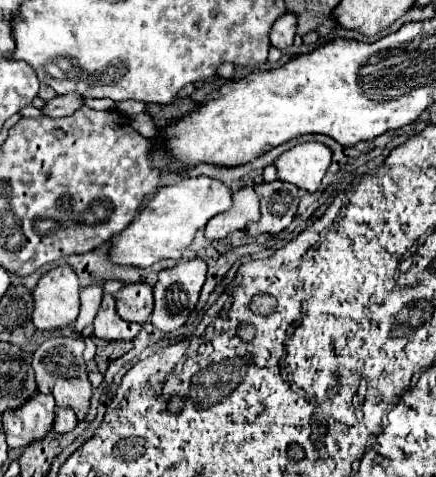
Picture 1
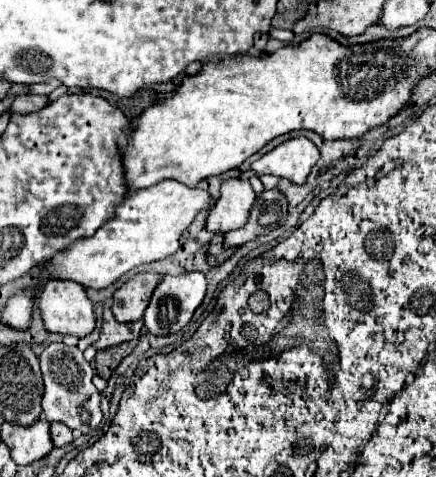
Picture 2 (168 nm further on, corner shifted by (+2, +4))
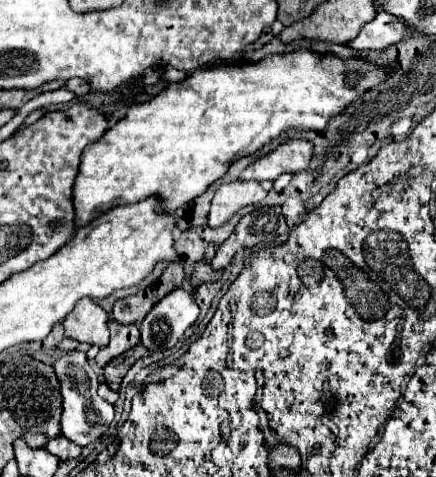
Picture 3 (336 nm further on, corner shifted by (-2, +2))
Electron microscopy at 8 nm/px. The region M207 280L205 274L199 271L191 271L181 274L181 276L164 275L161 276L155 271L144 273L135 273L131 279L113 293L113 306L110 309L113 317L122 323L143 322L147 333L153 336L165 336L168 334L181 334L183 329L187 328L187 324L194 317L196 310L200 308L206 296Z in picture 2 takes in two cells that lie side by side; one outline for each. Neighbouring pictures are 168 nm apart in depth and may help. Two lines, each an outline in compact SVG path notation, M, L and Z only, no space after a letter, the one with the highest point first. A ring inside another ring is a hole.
M155 271L135 273L131 279L113 293L113 317L122 323L142 321L151 296L160 284L162 276Z
M191 271L181 274L181 276L164 275L162 280L145 309L142 317L143 325L147 333L153 336L165 336L168 334L181 334L183 329L187 328L187 324L194 317L196 310L200 308L206 296L207 280L205 274L199 271Z

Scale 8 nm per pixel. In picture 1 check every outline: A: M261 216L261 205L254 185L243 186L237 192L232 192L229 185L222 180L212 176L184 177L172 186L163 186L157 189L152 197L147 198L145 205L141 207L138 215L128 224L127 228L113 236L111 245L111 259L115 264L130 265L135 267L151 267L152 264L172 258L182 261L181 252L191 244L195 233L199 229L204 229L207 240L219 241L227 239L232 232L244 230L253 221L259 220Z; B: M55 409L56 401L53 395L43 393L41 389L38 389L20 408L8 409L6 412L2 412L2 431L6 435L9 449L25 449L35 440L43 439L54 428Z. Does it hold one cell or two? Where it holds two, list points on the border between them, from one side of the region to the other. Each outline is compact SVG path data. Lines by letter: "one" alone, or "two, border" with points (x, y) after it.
A: two, border (234, 193), (231, 197), (232, 204), (230, 208), (215, 215), (204, 228)
B: one

